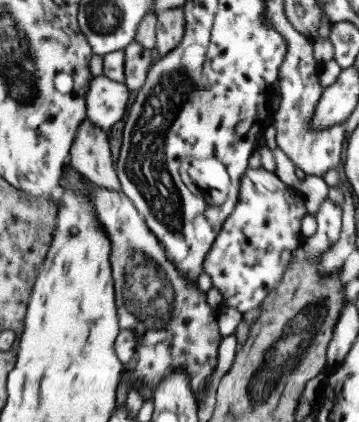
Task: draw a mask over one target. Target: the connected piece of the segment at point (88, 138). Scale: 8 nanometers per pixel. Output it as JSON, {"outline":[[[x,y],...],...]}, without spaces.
{"outline":[[[84,120],[76,128],[68,158],[71,168],[93,185],[112,190],[120,189],[112,168],[107,134],[100,127],[96,128],[88,120]]]}

